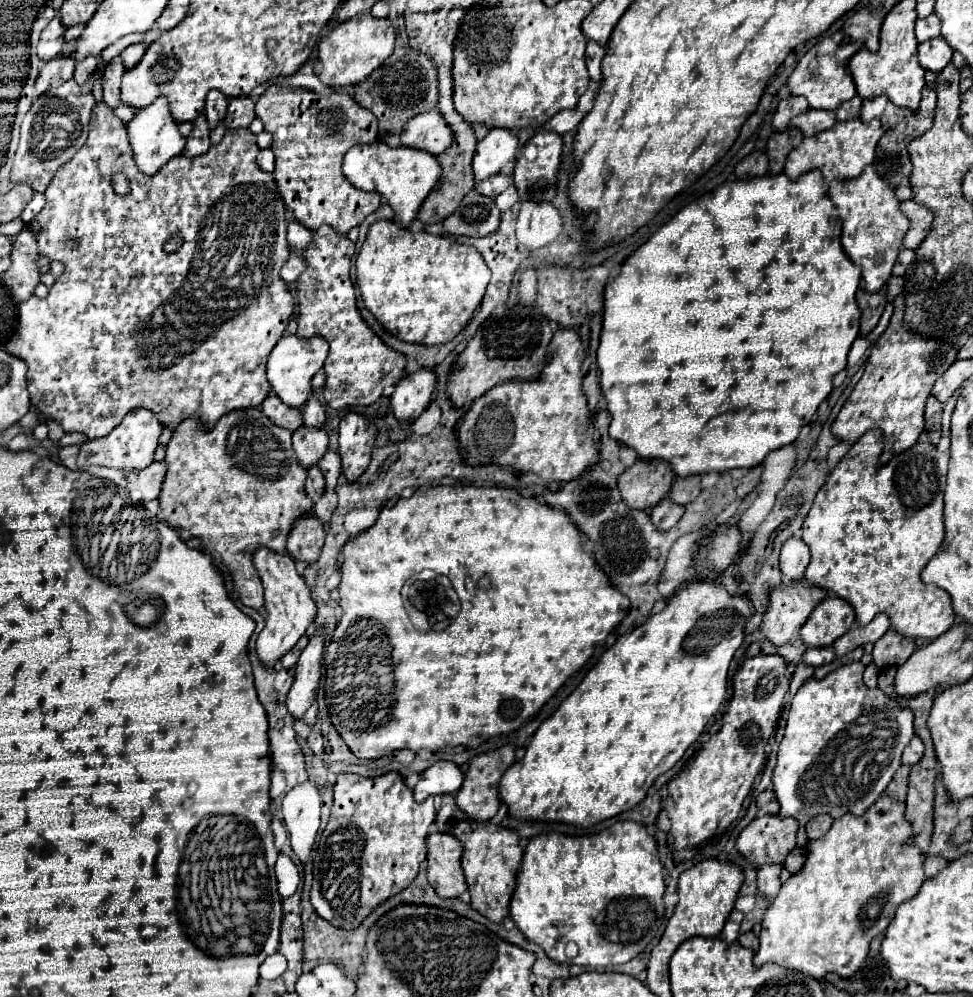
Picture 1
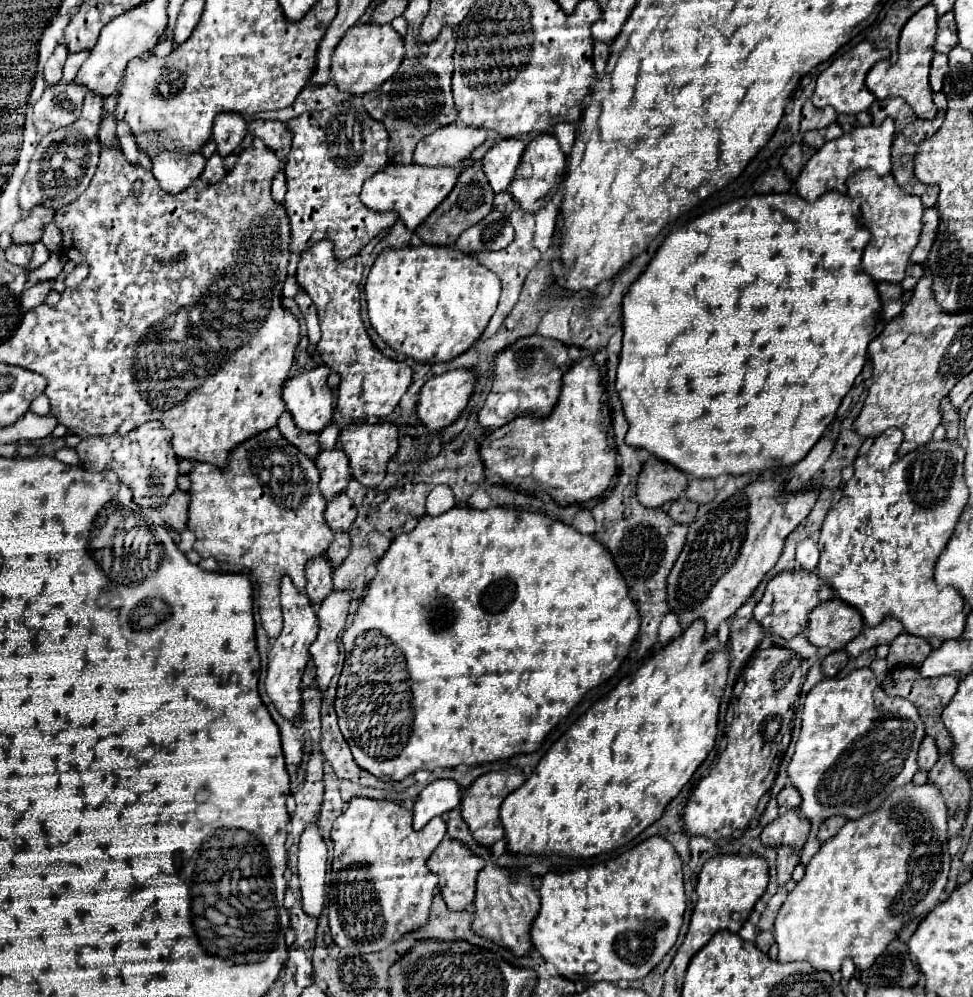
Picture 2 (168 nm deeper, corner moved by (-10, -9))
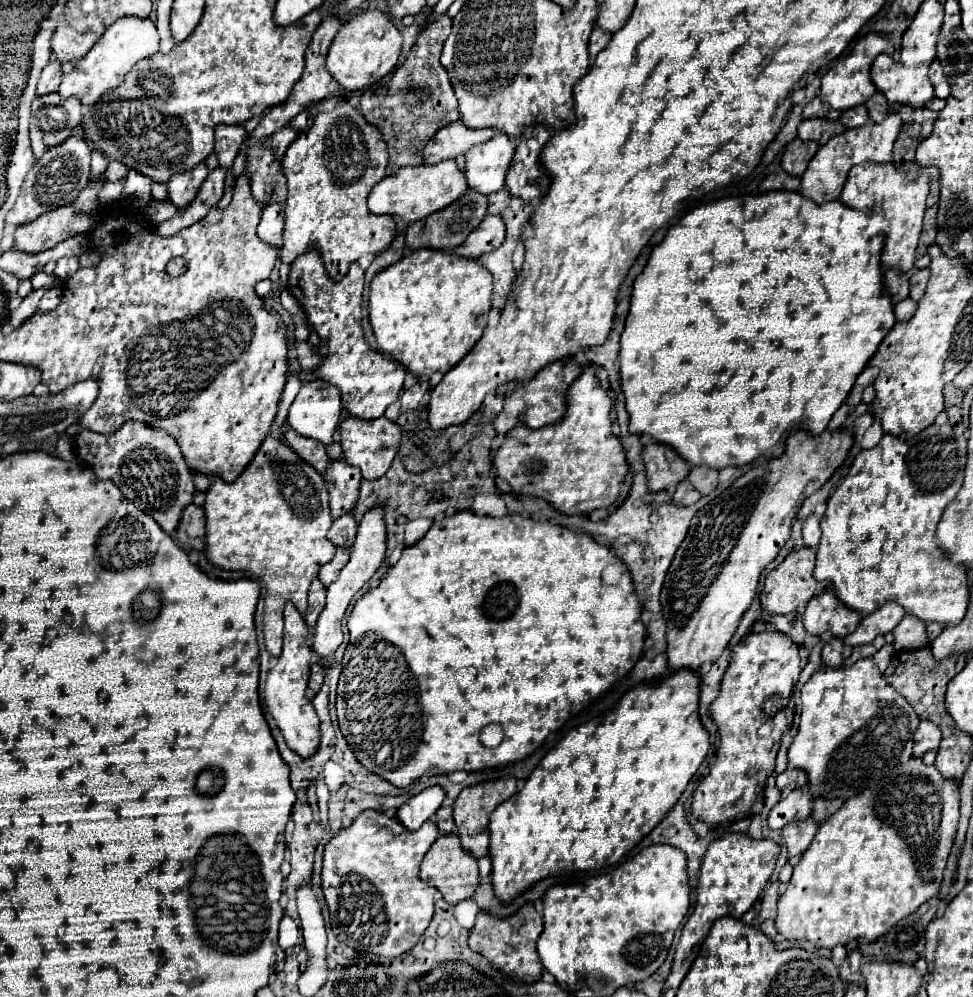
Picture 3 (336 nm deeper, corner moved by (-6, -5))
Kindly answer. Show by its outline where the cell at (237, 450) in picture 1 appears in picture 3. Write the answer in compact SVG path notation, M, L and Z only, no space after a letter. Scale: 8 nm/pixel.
M279 411L271 433L261 443L259 451L245 467L245 471L233 481L221 481L219 477L209 477L211 485L205 491L205 557L219 565L221 569L241 569L257 575L265 587L265 609L263 609L263 637L265 647L271 655L281 653L281 637L283 637L283 605L293 601L295 607L305 613L307 609L307 591L313 577L319 573L319 567L331 561L335 553L335 545L327 539L327 529L331 527L331 511L329 511L329 495L323 483L323 477L307 463L299 459L299 455L279 439L279 427L287 421L287 413Z

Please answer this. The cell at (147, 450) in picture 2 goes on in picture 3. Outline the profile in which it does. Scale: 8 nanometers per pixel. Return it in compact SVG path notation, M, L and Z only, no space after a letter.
M131 419L109 435L99 435L83 429L77 435L75 443L79 457L93 469L97 479L111 479L121 489L121 493L131 499L141 511L151 515L163 531L175 531L181 509L191 503L195 487L191 469L181 457L181 449L165 429L155 429Z

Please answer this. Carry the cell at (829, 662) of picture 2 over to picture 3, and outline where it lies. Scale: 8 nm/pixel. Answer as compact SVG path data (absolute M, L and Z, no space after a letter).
M831 639L823 651L821 651L821 657L823 657L823 665L825 667L841 667L843 661L851 655L851 647L845 645L841 639Z

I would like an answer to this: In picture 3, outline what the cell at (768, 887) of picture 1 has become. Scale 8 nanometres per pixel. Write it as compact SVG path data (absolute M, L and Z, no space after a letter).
M805 819L801 823L791 823L783 829L783 843L787 847L789 857L793 855L801 855L809 843L813 841L817 833L817 823L813 819Z

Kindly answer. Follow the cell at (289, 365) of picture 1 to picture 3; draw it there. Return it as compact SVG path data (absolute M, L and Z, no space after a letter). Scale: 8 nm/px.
M311 379L303 381L295 401L289 409L289 425L303 437L321 441L323 445L333 441L335 427L341 415L341 397L337 387Z

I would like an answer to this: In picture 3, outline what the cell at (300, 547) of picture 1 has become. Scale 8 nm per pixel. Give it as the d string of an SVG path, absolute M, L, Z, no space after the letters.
M315 577L309 587L309 607L305 611L305 621L309 627L315 625L323 607L325 607L325 585L319 581L319 577Z

